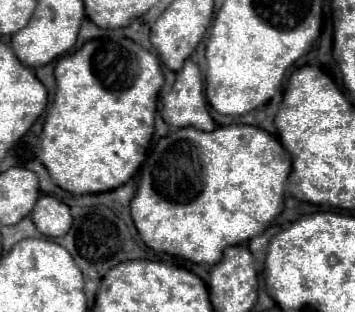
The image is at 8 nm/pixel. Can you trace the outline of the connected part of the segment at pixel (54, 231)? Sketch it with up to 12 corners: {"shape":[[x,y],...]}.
{"shape":[[44,194],[32,209],[36,229],[62,237],[72,225],[70,207]]}

